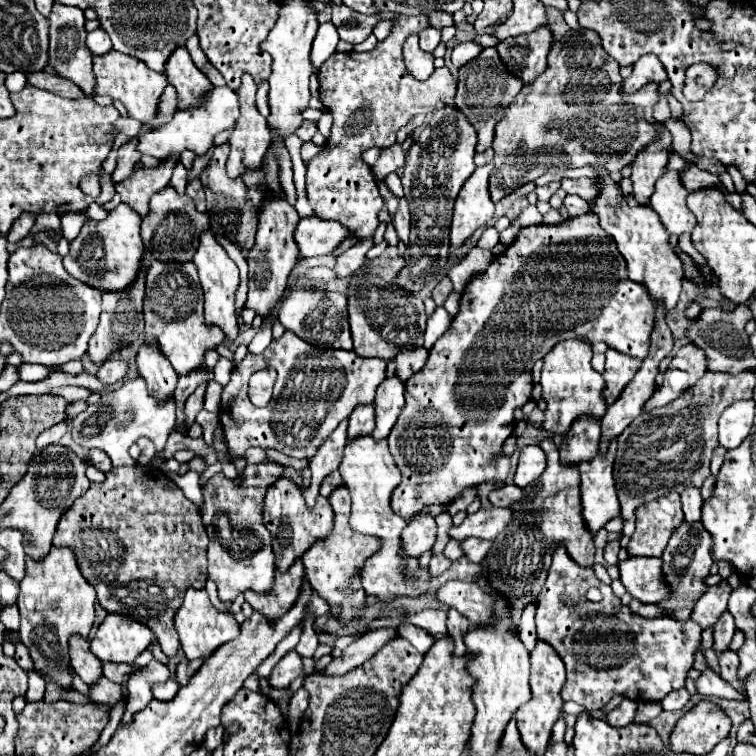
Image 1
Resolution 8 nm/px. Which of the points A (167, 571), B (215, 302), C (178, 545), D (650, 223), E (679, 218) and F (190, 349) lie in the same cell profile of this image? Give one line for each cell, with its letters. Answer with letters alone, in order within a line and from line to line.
A C
B
D
E
F

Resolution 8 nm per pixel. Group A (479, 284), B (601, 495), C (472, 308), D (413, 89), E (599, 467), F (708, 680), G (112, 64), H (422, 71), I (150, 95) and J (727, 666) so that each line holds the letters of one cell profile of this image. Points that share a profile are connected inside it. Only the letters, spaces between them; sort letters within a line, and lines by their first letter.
A C
B E
D
F
G I
H
J

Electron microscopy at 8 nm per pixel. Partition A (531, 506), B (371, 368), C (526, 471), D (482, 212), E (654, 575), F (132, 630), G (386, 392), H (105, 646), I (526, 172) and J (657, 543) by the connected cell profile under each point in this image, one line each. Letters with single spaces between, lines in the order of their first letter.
A
B
C
D
E
F H
G
I
J

